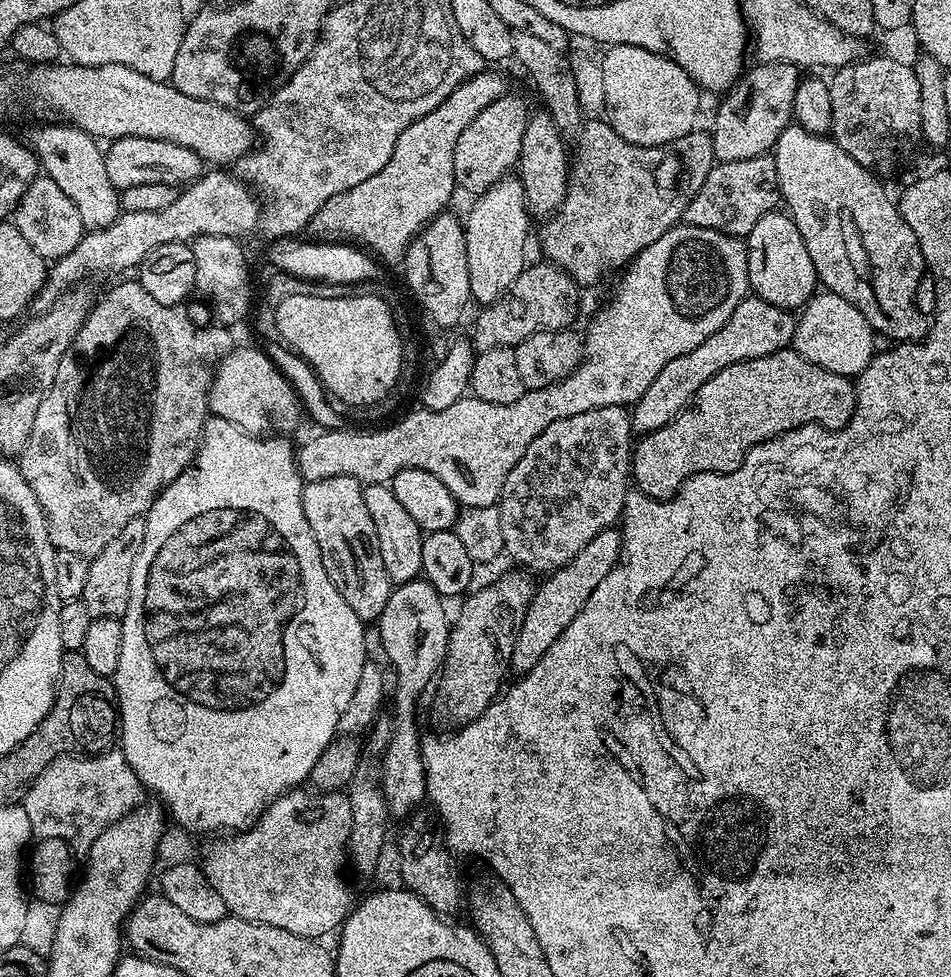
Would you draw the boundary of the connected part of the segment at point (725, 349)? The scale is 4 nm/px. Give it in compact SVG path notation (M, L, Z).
M755 294L745 296L742 303L734 310L734 314L730 314L728 321L714 334L710 334L710 338L706 338L706 342L702 342L702 346L694 346L694 350L690 350L690 354L682 354L682 358L674 358L674 362L666 362L666 366L662 366L658 378L654 378L654 382L650 382L646 394L642 394L642 398L636 401L631 409L633 433L647 434L666 426L666 422L670 422L678 413L688 408L698 394L698 390L702 390L702 386L706 386L706 382L710 382L710 378L714 378L714 374L718 374L718 370L726 370L726 366L734 366L734 362L762 358L766 354L774 354L778 350L789 347L795 329L796 316L789 309L774 306L770 302L761 300Z

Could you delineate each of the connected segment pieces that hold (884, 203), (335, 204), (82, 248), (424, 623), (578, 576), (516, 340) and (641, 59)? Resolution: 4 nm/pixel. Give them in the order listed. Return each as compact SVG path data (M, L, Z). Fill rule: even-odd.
M793 122L788 125L786 130L782 130L774 149L774 155L778 166L780 199L785 205L788 203L787 215L791 216L794 226L798 226L798 234L802 234L802 242L806 242L806 250L810 253L810 262L814 262L817 281L827 291L838 294L842 298L846 298L846 302L853 304L870 322L872 331L881 337L889 336L892 342L919 342L925 339L930 327L930 320L929 317L926 318L920 313L920 308L916 305L916 291L920 288L920 279L926 276L924 255L918 246L918 238L914 234L914 230L910 230L910 226L902 218L897 201L893 197L891 200L887 190L875 180L877 177L869 169L862 167L857 160L850 158L850 154L846 154L846 150L842 150L842 146L838 146L835 140L827 135L814 134L803 128L801 124Z
M481 70L470 79L462 81L440 105L430 110L430 114L406 126L406 130L398 134L398 142L394 142L394 154L390 154L390 162L386 162L386 166L382 166L378 174L370 174L366 182L358 182L358 186L342 190L342 194L334 194L332 198L326 198L326 202L309 221L307 231L317 232L315 235L320 238L347 238L363 246L369 253L375 254L384 264L386 262L399 265L408 248L428 227L428 223L447 209L444 207L451 202L452 191L457 191L458 185L454 178L454 146L462 130L466 130L466 126L470 126L470 122L474 122L476 115L486 110L490 102L509 95L507 78L500 72L488 71Z
M208 171L183 190L177 191L176 200L162 210L121 211L120 217L110 226L97 232L85 231L74 250L49 267L48 278L40 289L39 303L42 302L44 306L53 304L65 292L83 285L88 272L124 272L127 268L135 269L141 260L158 250L158 246L188 244L200 236L244 238L255 224L257 227L262 216L262 204L257 193L231 171Z
M417 578L397 584L393 587L390 598L386 602L386 610L382 610L378 627L380 627L380 644L396 671L396 716L392 720L392 737L388 739L388 746L382 753L380 764L380 787L384 790L384 797L388 803L388 811L393 817L408 818L417 811L420 803L425 803L428 795L426 778L424 777L424 763L422 762L422 735L416 729L416 703L420 695L437 679L438 673L444 666L444 659L448 653L448 633L450 631L450 612L444 609L445 601L430 586L428 581Z
M613 526L602 530L589 541L570 563L555 572L545 575L533 591L532 599L528 601L528 609L524 615L522 626L516 632L514 654L510 661L510 668L516 674L528 674L542 662L542 654L556 644L558 637L570 626L570 622L579 620L582 606L586 606L593 599L592 596L600 588L600 583L616 572L616 563L620 561L620 551L626 547L625 537L621 529Z
M551 262L544 264L529 263L514 280L508 292L492 304L481 307L476 316L476 325L472 328L470 340L477 353L491 348L512 348L521 344L530 334L542 330L571 329L576 315L580 312L581 285L563 268Z
M614 44L603 49L604 57L600 60L600 92L604 95L604 108L606 119L612 125L612 129L616 131L626 142L637 144L638 146L662 146L674 142L678 138L682 138L686 134L690 134L697 127L696 115L700 112L700 95L701 89L692 81L690 74L686 74L686 70L682 70L682 66L678 66L678 62L668 59L662 54L654 54L650 50L642 50L642 46L626 46L625 44Z

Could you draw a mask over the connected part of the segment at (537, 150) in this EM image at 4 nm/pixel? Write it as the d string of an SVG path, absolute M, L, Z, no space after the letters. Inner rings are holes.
M546 110L533 111L528 117L526 134L522 134L522 150L518 165L518 179L524 187L524 200L533 217L551 217L559 212L560 204L568 195L568 170L570 152L564 149L565 137L552 121L552 115Z

